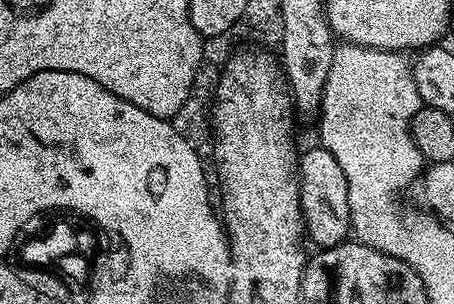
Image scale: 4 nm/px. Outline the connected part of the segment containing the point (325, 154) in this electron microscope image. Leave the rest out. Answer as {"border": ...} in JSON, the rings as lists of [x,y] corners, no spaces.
{"border":[[[314,145],[299,155],[299,200],[303,210],[305,235],[316,244],[316,248],[332,247],[344,242],[351,231],[351,210],[349,209],[349,185],[337,157],[322,145]]]}

